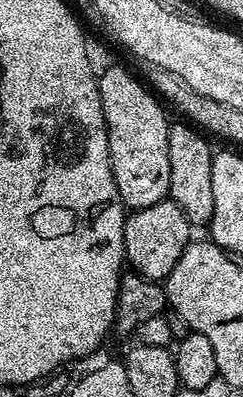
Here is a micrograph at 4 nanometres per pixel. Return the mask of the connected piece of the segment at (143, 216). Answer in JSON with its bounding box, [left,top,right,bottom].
[124,197,192,281]

